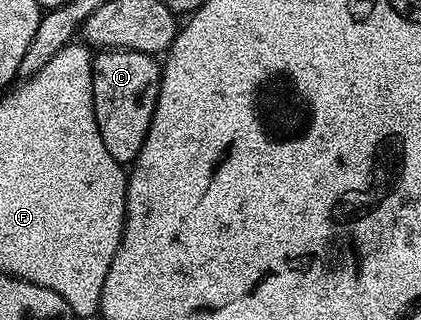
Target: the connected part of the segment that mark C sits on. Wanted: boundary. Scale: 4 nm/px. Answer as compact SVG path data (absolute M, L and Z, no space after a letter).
M102 49L93 56L92 65L92 101L94 116L100 138L104 141L104 149L116 157L123 165L133 164L144 145L144 137L148 137L148 125L152 125L152 113L156 109L156 101L160 93L162 80L162 63L153 55L145 55L139 51L125 49Z

